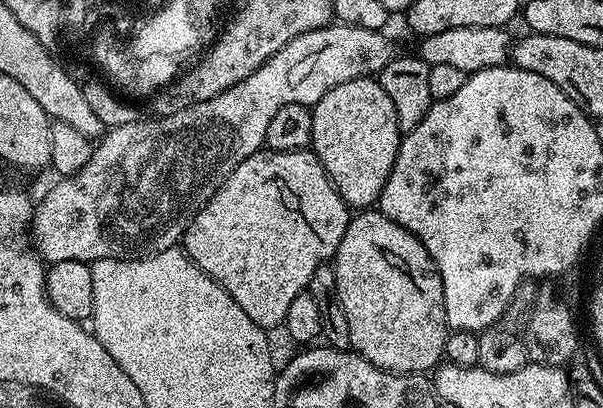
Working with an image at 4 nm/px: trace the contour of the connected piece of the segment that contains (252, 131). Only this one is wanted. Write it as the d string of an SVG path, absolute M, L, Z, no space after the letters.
M329 23L298 35L298 39L290 39L254 75L246 75L242 83L234 83L234 87L222 91L222 95L214 95L214 99L206 99L206 103L194 103L194 107L186 107L178 115L153 116L152 121L138 119L107 130L95 142L89 161L80 172L57 180L57 185L35 206L30 226L35 252L48 263L91 263L98 259L135 261L173 248L183 238L197 211L222 187L234 167L260 152L266 127L270 127L270 119L274 119L278 107L286 107L286 103L311 107L326 91L341 83L350 83L355 77L376 77L394 56L392 45L384 36L381 31Z

